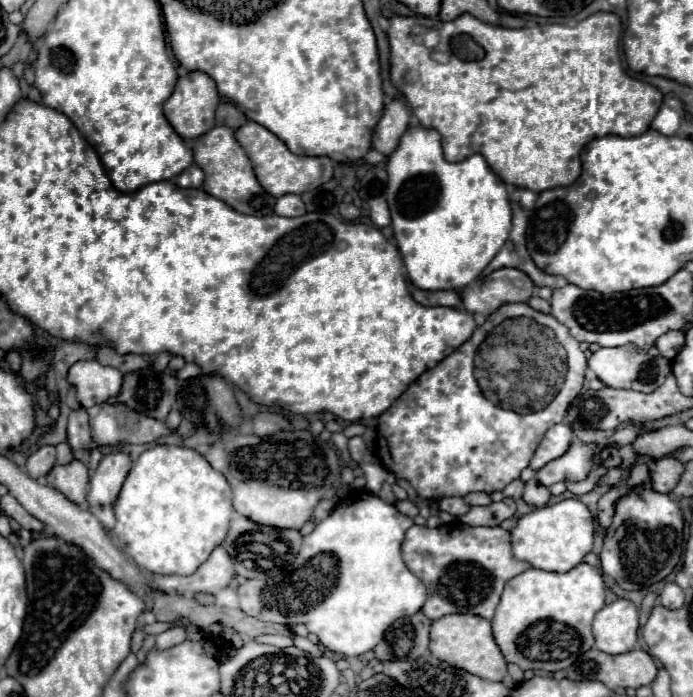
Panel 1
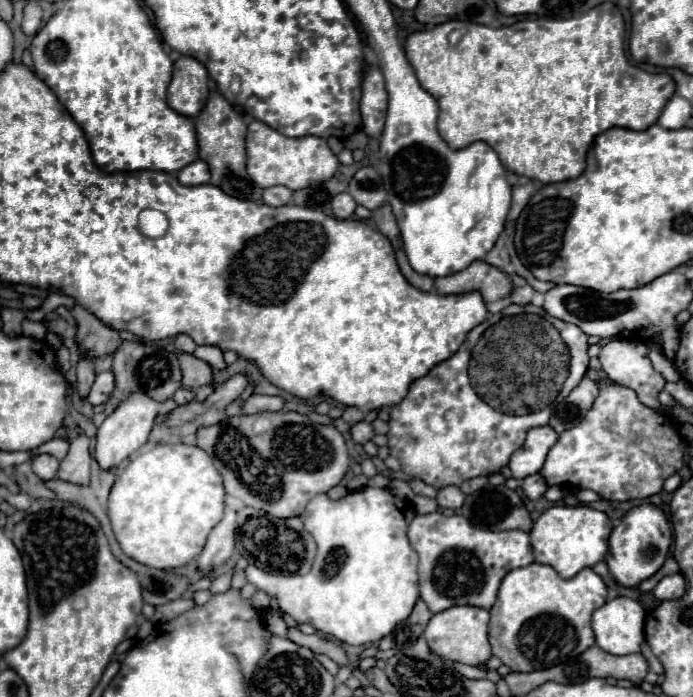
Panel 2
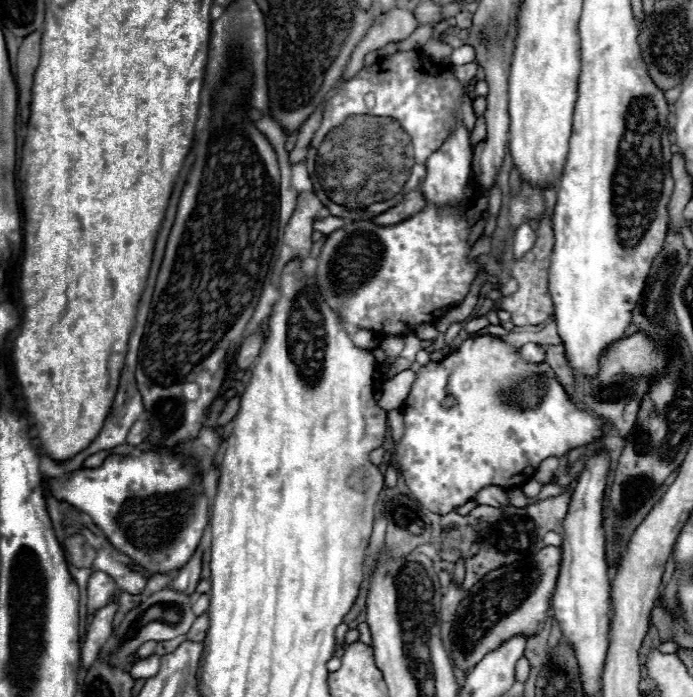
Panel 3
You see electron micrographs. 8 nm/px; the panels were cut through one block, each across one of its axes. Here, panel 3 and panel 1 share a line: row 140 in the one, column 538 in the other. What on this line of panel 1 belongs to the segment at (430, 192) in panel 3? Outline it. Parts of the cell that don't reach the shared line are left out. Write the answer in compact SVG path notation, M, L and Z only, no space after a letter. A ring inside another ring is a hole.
M562 422L562 424L552 426L544 434L542 442L538 444L538 448L536 448L536 452L534 452L532 460L530 460L530 468L540 470L544 464L554 460L556 456L562 456L568 450L572 438L574 438L574 432L572 432L572 428L568 428L568 424Z

